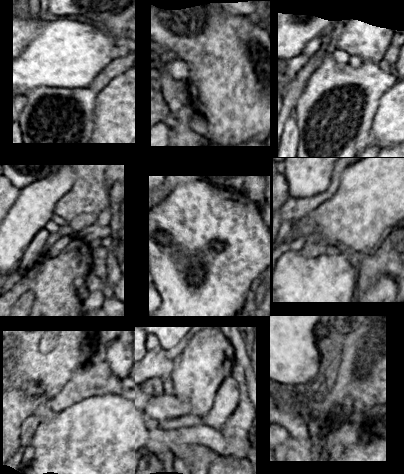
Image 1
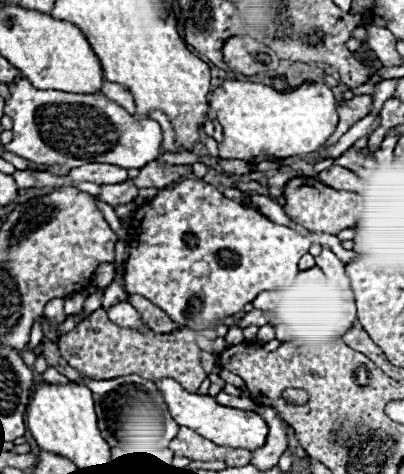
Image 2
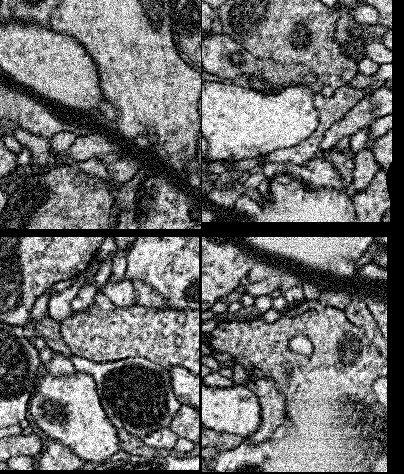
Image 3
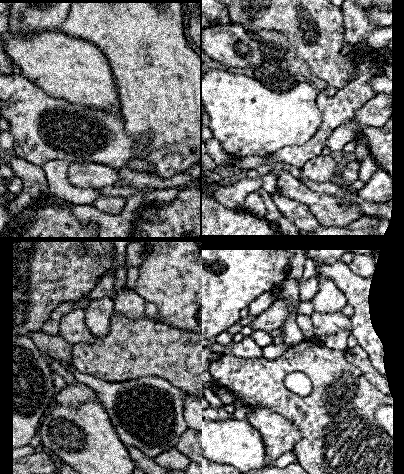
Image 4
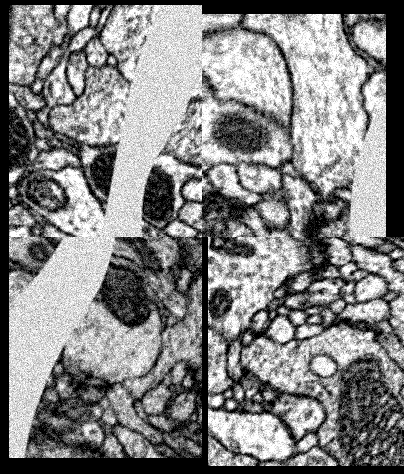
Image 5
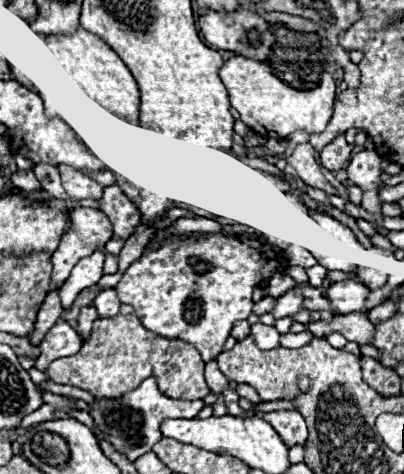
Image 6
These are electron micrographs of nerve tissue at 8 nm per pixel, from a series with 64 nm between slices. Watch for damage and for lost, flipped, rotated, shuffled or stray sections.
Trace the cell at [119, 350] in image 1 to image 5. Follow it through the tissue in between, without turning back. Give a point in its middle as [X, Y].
[371, 311]

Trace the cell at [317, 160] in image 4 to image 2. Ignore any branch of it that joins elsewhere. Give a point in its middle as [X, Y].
[336, 177]

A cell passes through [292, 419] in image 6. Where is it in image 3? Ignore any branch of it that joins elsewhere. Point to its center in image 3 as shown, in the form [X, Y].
[274, 411]

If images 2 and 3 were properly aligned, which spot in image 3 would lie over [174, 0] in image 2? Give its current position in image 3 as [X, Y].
[165, 7]

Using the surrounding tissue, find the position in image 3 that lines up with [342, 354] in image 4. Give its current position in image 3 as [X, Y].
[347, 313]

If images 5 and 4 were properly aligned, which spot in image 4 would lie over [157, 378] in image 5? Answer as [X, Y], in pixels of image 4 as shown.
[316, 145]

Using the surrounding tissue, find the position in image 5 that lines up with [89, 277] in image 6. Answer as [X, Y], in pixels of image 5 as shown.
[82, 23]

